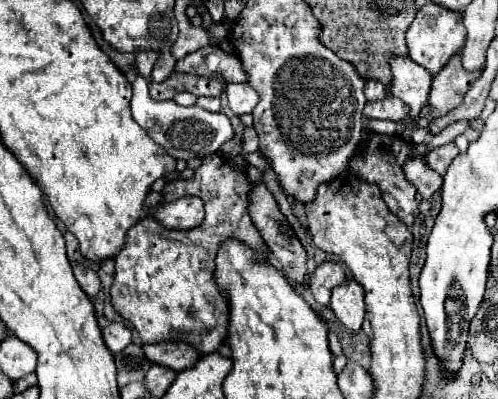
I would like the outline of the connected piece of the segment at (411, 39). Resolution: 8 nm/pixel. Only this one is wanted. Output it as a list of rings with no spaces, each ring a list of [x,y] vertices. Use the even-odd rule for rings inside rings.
[[[428,1],[418,13],[412,25],[406,31],[406,43],[408,43],[408,55],[418,65],[426,67],[432,75],[436,75],[452,55],[456,55],[466,41],[466,27],[462,21],[462,13],[454,13],[450,9],[442,9],[442,5],[434,5]]]

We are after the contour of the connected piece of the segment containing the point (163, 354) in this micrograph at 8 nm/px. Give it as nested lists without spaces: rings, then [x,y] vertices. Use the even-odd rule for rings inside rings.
[[[158,343],[158,345],[144,345],[142,349],[150,363],[168,367],[172,371],[188,369],[200,359],[198,351],[186,343]]]

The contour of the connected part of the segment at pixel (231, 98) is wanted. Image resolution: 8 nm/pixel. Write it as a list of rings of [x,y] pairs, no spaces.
[[[240,83],[240,85],[226,85],[226,95],[228,95],[228,105],[236,115],[244,115],[244,113],[252,113],[254,107],[258,105],[258,93],[248,85],[248,83]]]

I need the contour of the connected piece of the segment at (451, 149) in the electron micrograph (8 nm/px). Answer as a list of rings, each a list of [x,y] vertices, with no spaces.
[[[448,143],[448,145],[442,145],[442,147],[436,147],[432,149],[428,155],[426,155],[426,163],[430,169],[434,169],[440,177],[444,177],[446,173],[446,167],[450,165],[450,161],[458,155],[458,149],[454,143]]]

